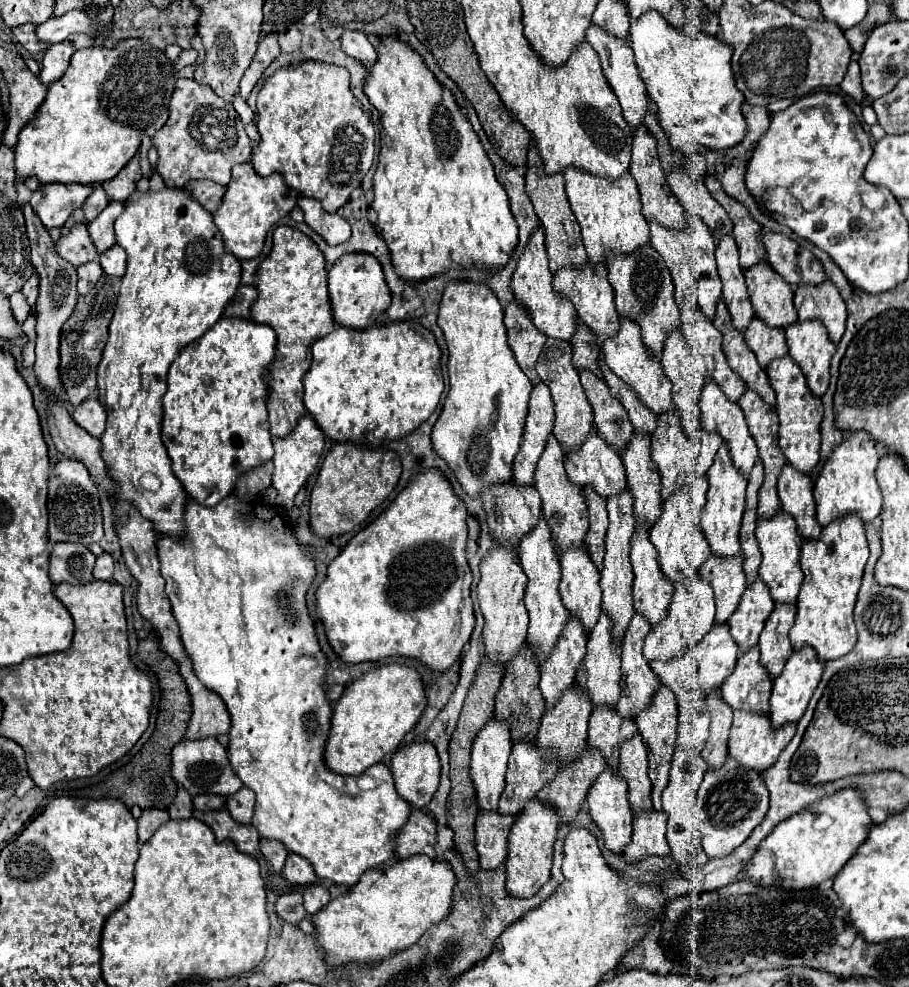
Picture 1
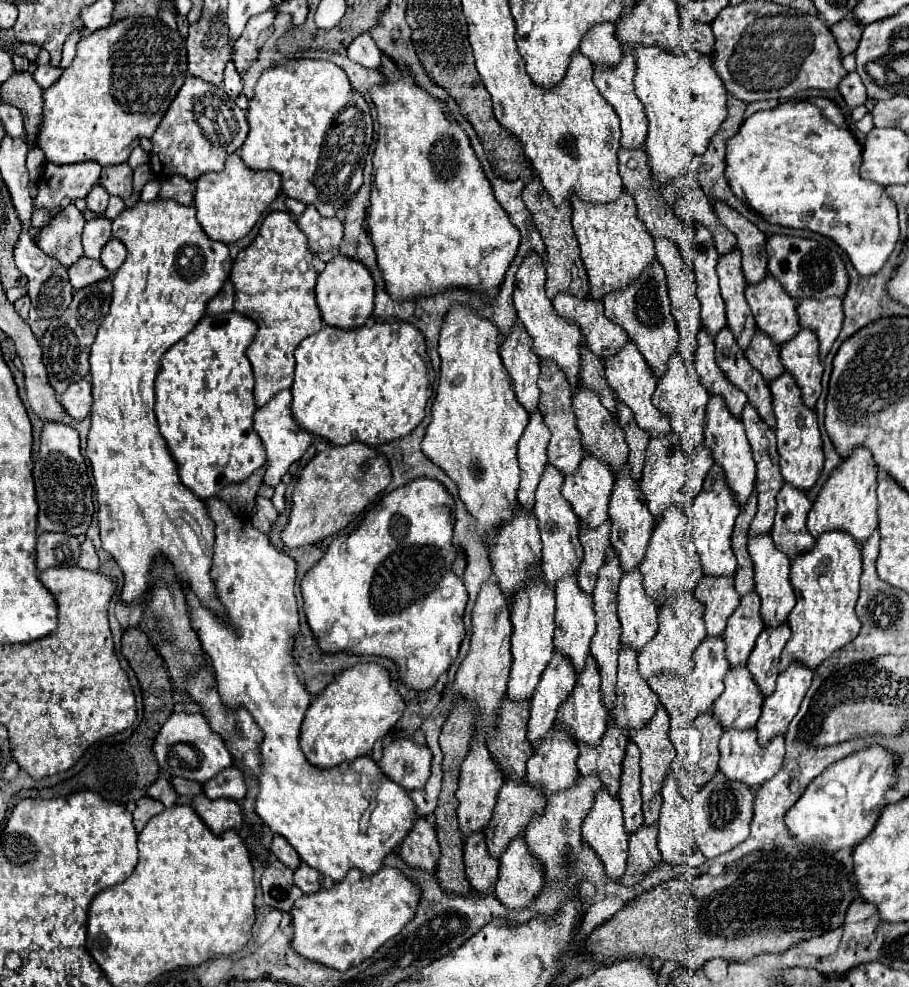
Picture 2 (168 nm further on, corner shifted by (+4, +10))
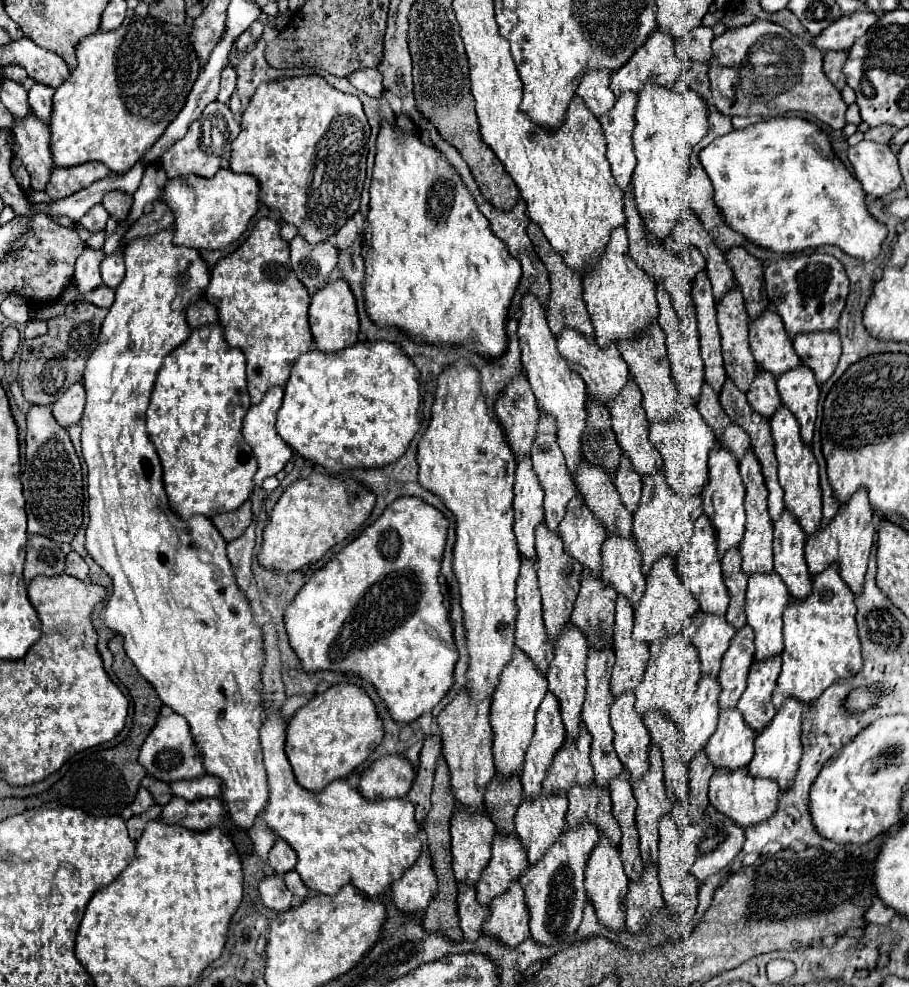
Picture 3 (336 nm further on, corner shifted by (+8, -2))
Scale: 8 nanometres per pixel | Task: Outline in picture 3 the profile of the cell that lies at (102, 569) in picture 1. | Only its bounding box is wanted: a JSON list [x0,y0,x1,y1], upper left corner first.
[64,551,88,579]

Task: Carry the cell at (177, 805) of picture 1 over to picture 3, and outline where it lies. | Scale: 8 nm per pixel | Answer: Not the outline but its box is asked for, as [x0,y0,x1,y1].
[130,787,154,813]

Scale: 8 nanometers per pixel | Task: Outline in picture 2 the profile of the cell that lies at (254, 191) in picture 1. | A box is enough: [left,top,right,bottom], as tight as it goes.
[196,153,282,243]

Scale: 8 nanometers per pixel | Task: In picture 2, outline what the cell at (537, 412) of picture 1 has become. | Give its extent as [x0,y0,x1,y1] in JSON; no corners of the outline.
[518,411,550,509]

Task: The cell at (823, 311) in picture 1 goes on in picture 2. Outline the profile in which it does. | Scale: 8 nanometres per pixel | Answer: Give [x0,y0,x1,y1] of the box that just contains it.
[796,299,842,359]

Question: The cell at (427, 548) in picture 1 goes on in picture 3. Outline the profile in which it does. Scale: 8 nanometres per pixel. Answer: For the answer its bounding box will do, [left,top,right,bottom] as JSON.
[284,497,458,723]

